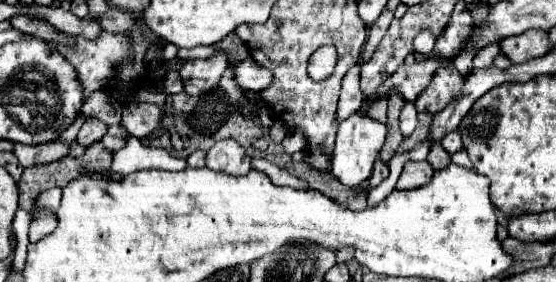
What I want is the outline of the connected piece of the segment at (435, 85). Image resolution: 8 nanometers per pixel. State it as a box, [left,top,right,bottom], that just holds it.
[416,67,464,113]

